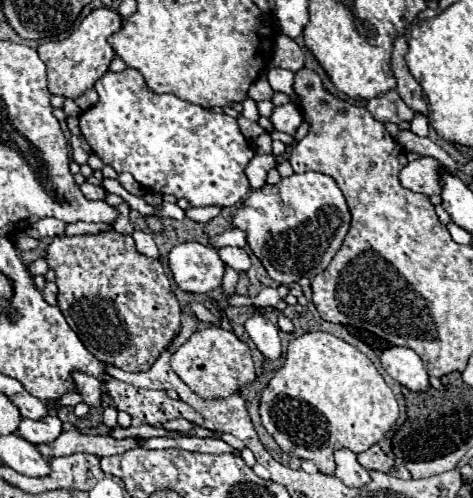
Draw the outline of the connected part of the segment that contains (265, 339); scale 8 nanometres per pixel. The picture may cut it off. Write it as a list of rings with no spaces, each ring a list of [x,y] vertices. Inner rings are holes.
[[[254,314],[244,324],[250,340],[268,360],[278,360],[282,354],[282,344],[278,338],[278,326],[274,326],[266,316]]]

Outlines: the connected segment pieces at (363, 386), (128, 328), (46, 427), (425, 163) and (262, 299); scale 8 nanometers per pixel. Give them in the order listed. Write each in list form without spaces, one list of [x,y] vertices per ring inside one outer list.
[[[308,332],[288,344],[282,368],[262,392],[260,416],[268,434],[288,456],[312,460],[322,474],[334,474],[334,450],[348,448],[360,454],[378,444],[398,420],[398,402],[368,356],[328,332]]]
[[[116,230],[92,236],[56,236],[46,248],[46,260],[48,268],[56,272],[58,308],[70,328],[98,360],[126,372],[140,372],[148,370],[172,342],[180,328],[180,306],[170,290],[170,280],[166,278],[162,264],[142,256],[134,246],[132,236],[118,234]]]
[[[44,416],[42,420],[28,420],[28,418],[22,418],[20,426],[18,426],[18,436],[28,440],[30,444],[38,446],[38,444],[48,444],[52,440],[56,440],[62,432],[62,422],[60,418],[50,418],[50,416]]]
[[[418,158],[414,162],[408,162],[406,168],[400,172],[400,182],[404,188],[412,192],[422,192],[426,196],[440,194],[440,178],[446,168],[436,158]]]
[[[264,288],[258,296],[254,296],[250,300],[252,304],[260,304],[260,306],[276,306],[280,302],[280,296],[276,292],[276,288]]]

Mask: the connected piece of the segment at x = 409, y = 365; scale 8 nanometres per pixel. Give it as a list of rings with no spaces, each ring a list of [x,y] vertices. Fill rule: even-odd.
[[[390,346],[380,354],[380,362],[384,370],[402,386],[414,392],[426,392],[430,388],[428,374],[424,370],[424,364],[416,352],[410,348]]]

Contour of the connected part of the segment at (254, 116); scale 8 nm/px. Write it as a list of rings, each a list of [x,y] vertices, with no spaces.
[[[246,98],[244,102],[244,110],[242,110],[242,116],[244,118],[248,118],[248,120],[252,120],[252,122],[258,122],[258,118],[260,118],[260,114],[258,114],[258,108],[256,108],[256,102],[252,100],[252,98]]]

